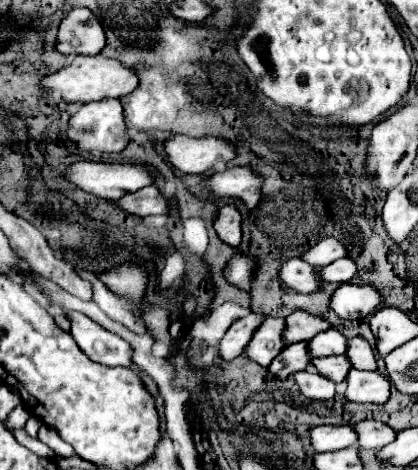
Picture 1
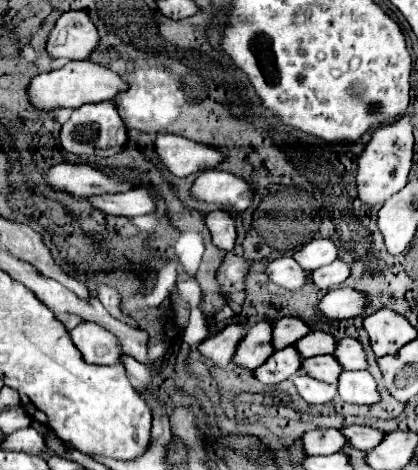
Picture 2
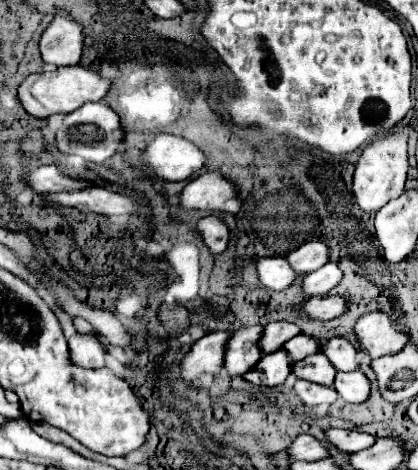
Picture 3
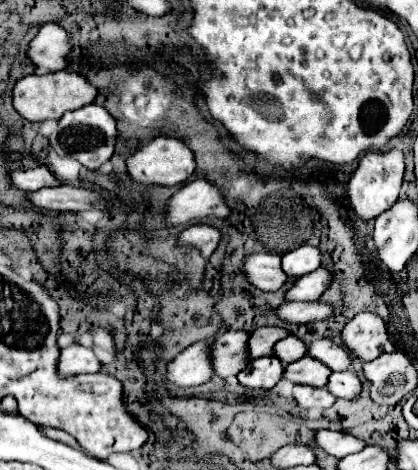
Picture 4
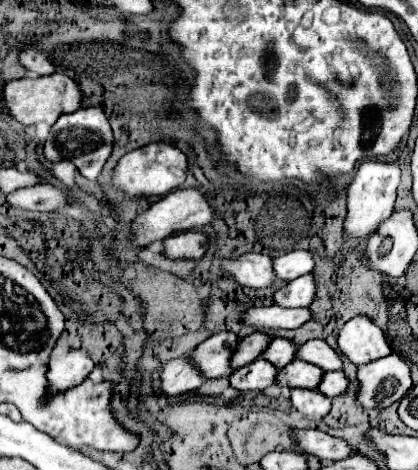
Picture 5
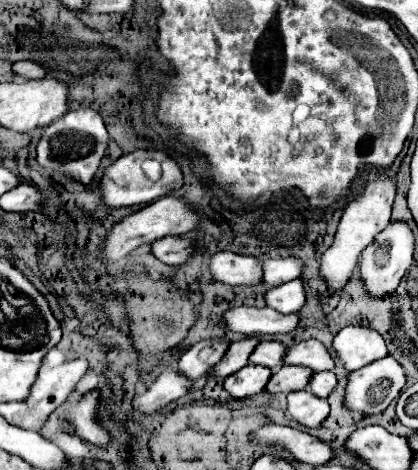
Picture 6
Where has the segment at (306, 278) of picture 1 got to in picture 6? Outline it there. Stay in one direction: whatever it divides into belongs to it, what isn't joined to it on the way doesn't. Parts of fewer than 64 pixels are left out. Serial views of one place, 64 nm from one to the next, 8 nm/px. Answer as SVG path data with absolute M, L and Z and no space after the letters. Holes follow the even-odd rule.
M218 252L210 260L210 272L214 280L230 286L256 286L260 280L262 260L256 256L240 256L234 252Z

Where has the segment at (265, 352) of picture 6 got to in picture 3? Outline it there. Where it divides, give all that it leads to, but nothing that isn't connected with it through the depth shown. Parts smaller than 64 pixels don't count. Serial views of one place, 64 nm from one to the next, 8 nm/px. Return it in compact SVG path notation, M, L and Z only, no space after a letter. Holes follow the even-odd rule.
M298 334L292 340L288 340L284 344L284 350L290 352L292 360L304 360L306 356L316 354L316 348L320 348L320 340L316 336L306 336L306 334Z

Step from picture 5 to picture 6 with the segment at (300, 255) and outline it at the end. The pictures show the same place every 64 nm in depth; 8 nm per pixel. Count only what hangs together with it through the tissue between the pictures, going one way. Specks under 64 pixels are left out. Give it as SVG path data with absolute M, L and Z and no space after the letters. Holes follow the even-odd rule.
M298 256L264 260L264 284L280 286L294 278L300 278L304 272L304 262Z

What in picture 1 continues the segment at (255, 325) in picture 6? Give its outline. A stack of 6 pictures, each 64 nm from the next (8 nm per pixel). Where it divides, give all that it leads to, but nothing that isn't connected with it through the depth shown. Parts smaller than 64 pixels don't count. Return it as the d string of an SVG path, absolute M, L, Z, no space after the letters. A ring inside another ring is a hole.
M342 284L332 296L332 308L340 318L366 318L378 310L382 294L378 288L368 284Z

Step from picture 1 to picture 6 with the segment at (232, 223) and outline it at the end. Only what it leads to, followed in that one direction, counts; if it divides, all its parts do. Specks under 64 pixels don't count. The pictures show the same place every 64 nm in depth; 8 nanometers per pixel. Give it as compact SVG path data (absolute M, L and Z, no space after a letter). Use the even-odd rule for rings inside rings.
M164 236L152 242L152 254L166 264L184 264L194 254L194 240L184 236Z

